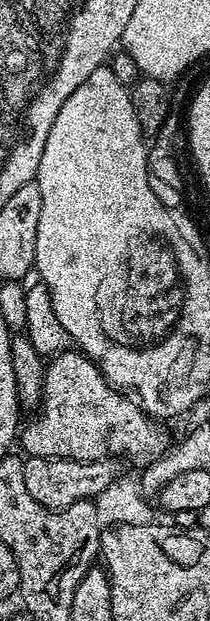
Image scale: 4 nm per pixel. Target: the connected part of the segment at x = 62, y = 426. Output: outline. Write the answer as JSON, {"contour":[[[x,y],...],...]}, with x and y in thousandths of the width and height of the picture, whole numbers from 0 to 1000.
{"contour":[[[286,565],[219,586],[205,646],[167,676],[114,686],[100,713],[190,742],[343,739],[348,742],[567,742],[590,733],[657,749],[748,742],[800,726],[824,707],[795,702],[771,680],[724,675],[638,641],[543,625],[490,609],[462,586],[390,565]]]}

